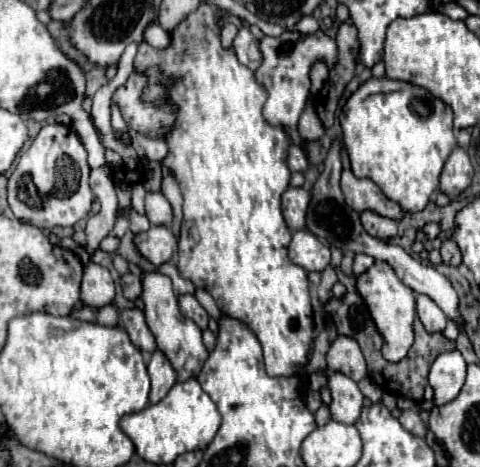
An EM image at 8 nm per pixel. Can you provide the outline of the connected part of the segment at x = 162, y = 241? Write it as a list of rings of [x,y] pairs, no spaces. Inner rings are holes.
[[[152,226],[150,230],[136,234],[134,244],[138,246],[142,256],[146,256],[154,266],[160,266],[172,258],[178,238],[170,230],[170,226]]]

